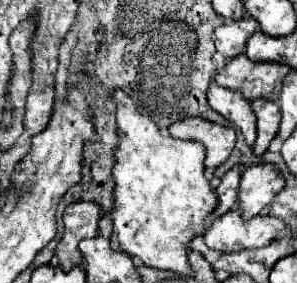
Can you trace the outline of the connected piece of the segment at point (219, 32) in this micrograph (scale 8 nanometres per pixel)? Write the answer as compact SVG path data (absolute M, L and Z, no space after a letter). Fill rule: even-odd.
M251 16L239 20L239 22L223 24L215 30L215 48L219 54L223 54L227 60L231 60L243 52L247 38L251 34L255 34L257 30L259 30L259 22Z

